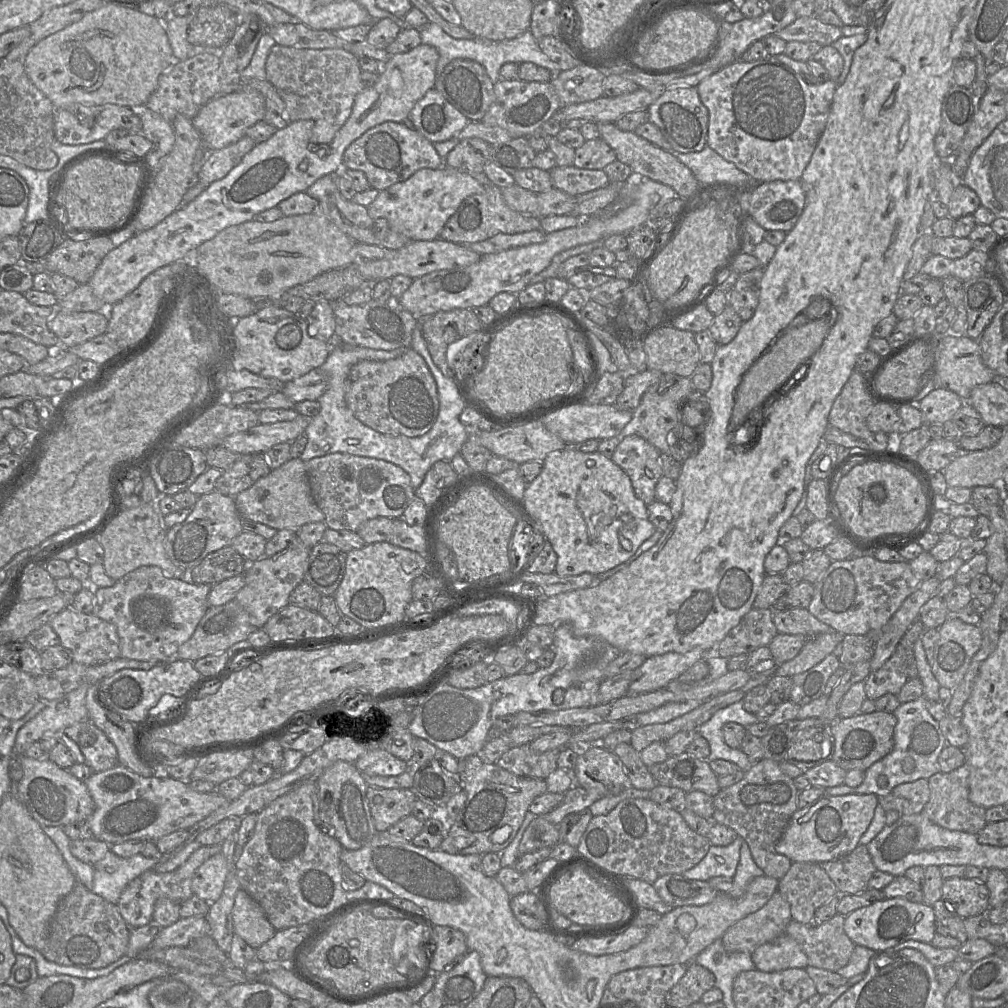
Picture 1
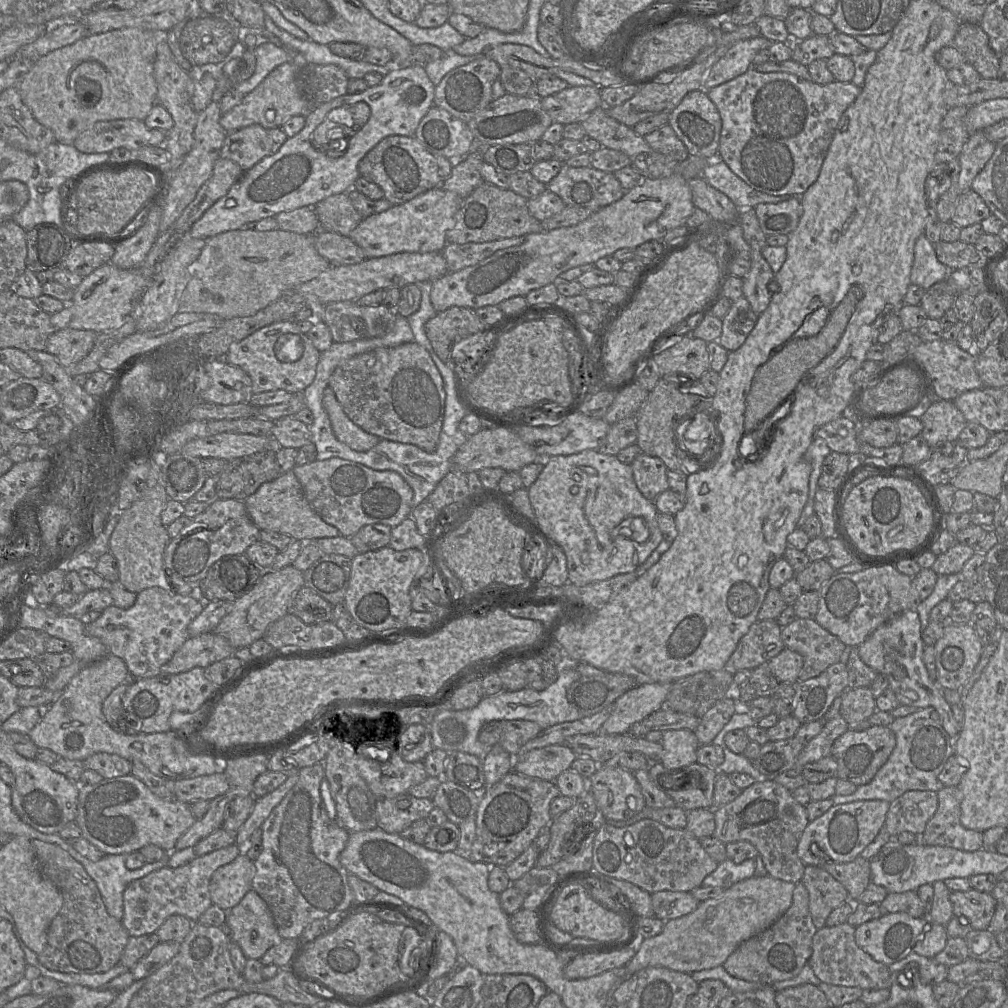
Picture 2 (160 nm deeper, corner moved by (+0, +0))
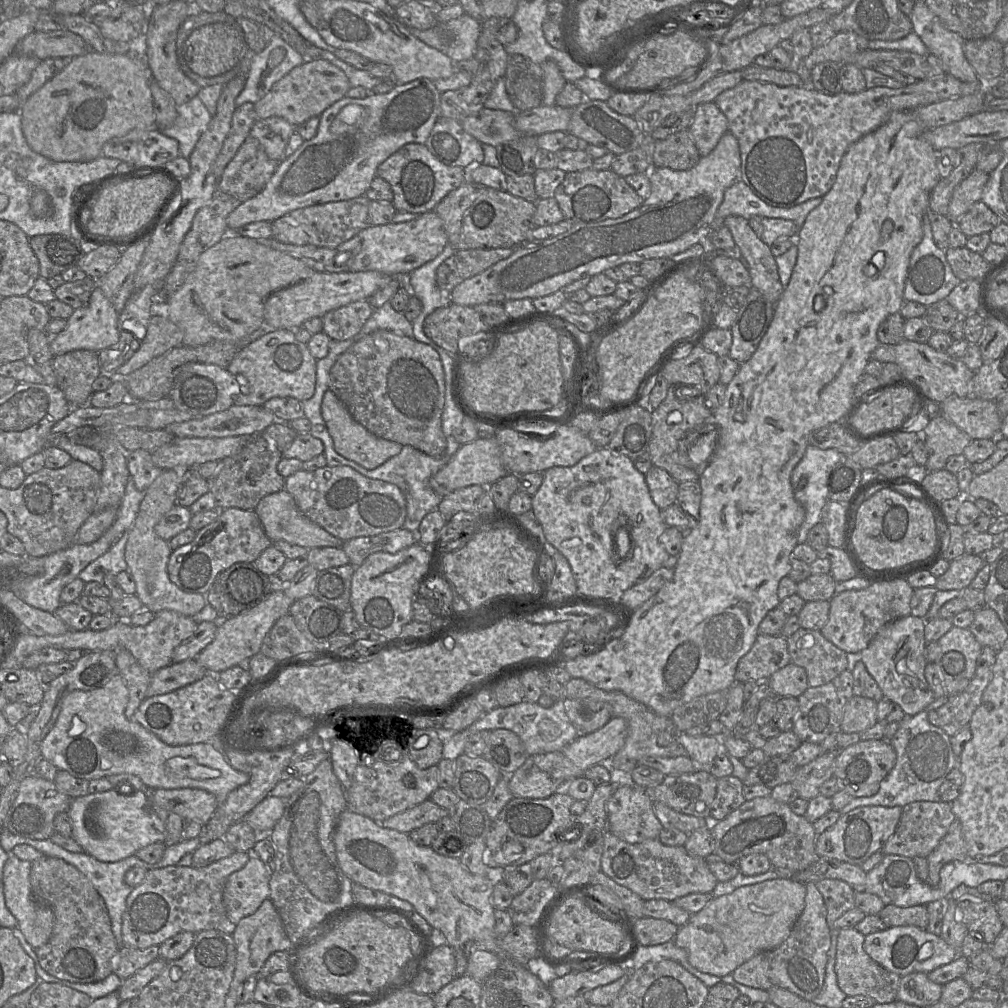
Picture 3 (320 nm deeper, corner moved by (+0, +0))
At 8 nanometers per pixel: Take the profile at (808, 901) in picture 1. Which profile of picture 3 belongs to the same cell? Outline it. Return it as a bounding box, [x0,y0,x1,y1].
[815,879,855,928]

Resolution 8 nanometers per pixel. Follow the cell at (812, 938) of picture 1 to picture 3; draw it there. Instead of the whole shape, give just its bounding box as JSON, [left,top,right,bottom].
[835,928,900,1003]

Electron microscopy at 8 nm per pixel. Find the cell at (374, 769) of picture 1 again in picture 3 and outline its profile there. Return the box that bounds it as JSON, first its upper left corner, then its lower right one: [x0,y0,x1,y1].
[346,735,439,822]

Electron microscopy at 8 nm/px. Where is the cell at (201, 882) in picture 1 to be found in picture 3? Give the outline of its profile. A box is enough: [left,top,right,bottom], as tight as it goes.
[223,857,271,924]

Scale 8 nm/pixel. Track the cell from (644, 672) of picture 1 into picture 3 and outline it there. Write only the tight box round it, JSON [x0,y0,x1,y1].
[562,717,627,776]

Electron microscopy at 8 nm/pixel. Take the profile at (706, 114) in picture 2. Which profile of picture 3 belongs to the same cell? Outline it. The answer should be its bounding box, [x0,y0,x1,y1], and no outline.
[689,102,728,157]

